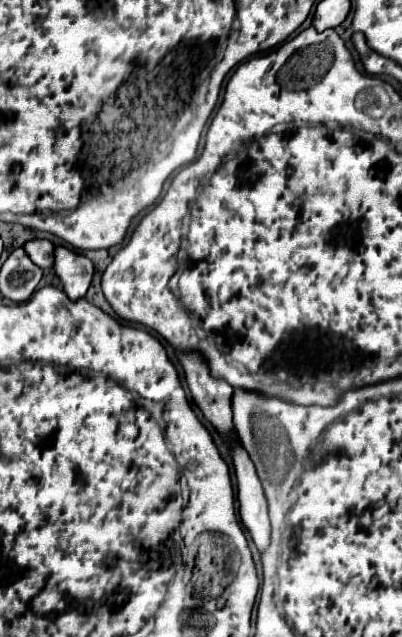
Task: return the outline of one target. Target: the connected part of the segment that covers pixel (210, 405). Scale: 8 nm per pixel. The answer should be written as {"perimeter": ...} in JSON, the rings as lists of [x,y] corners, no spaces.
{"perimeter":[[[177,352],[183,368],[185,378],[193,396],[193,402],[201,408],[203,416],[217,428],[223,440],[239,442],[237,430],[233,424],[233,410],[231,398],[233,388],[225,380],[217,380],[209,374],[205,360],[197,352],[189,352],[189,356]]]}

